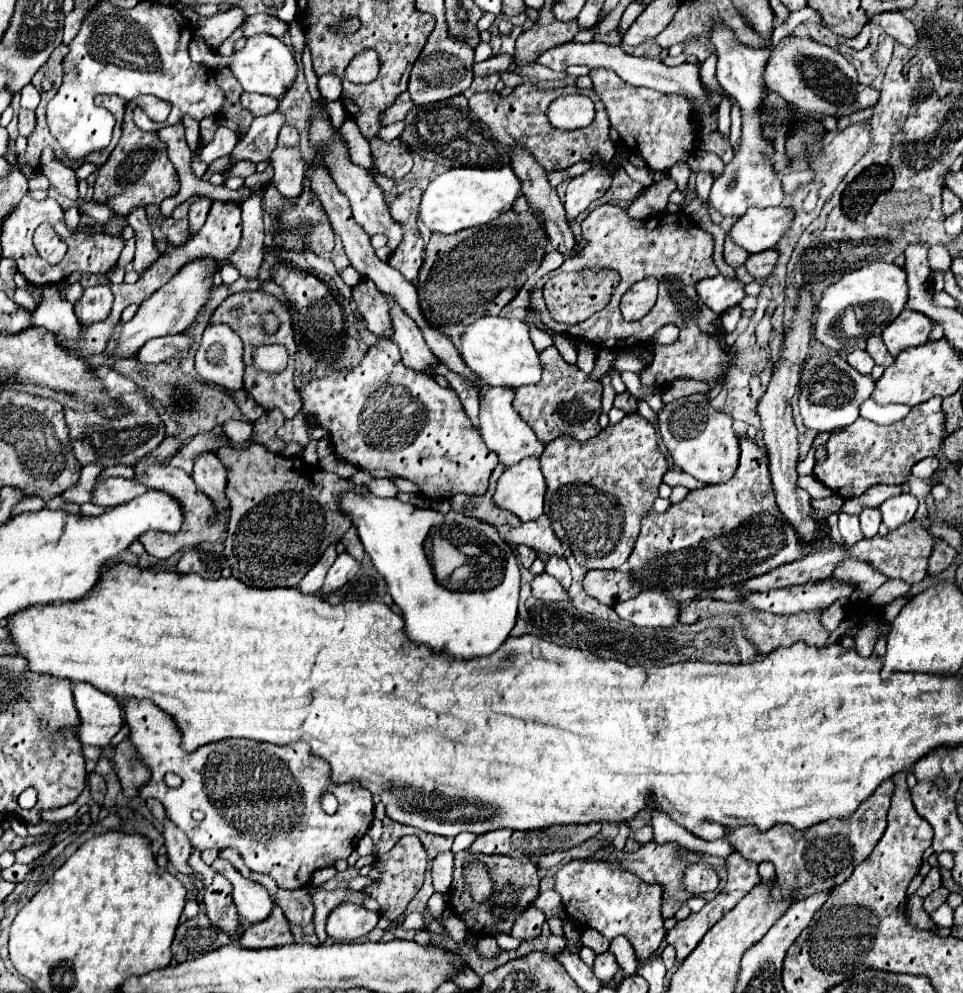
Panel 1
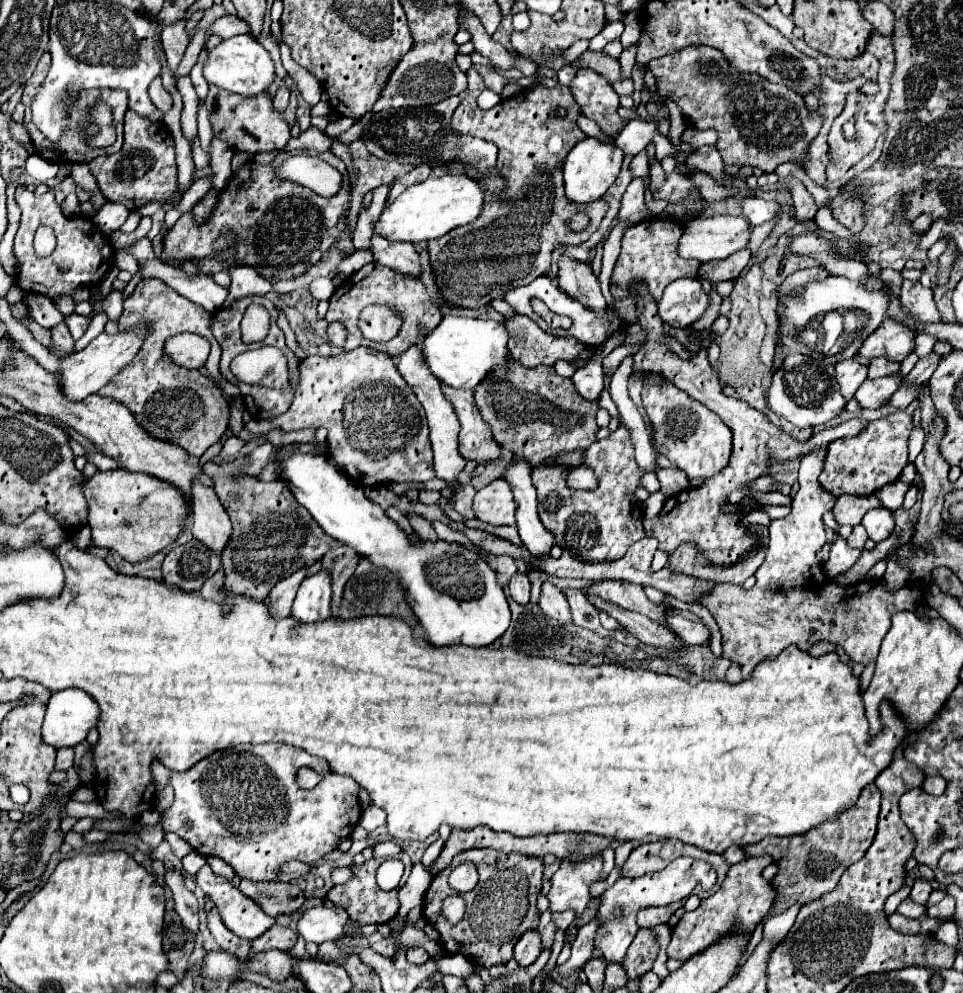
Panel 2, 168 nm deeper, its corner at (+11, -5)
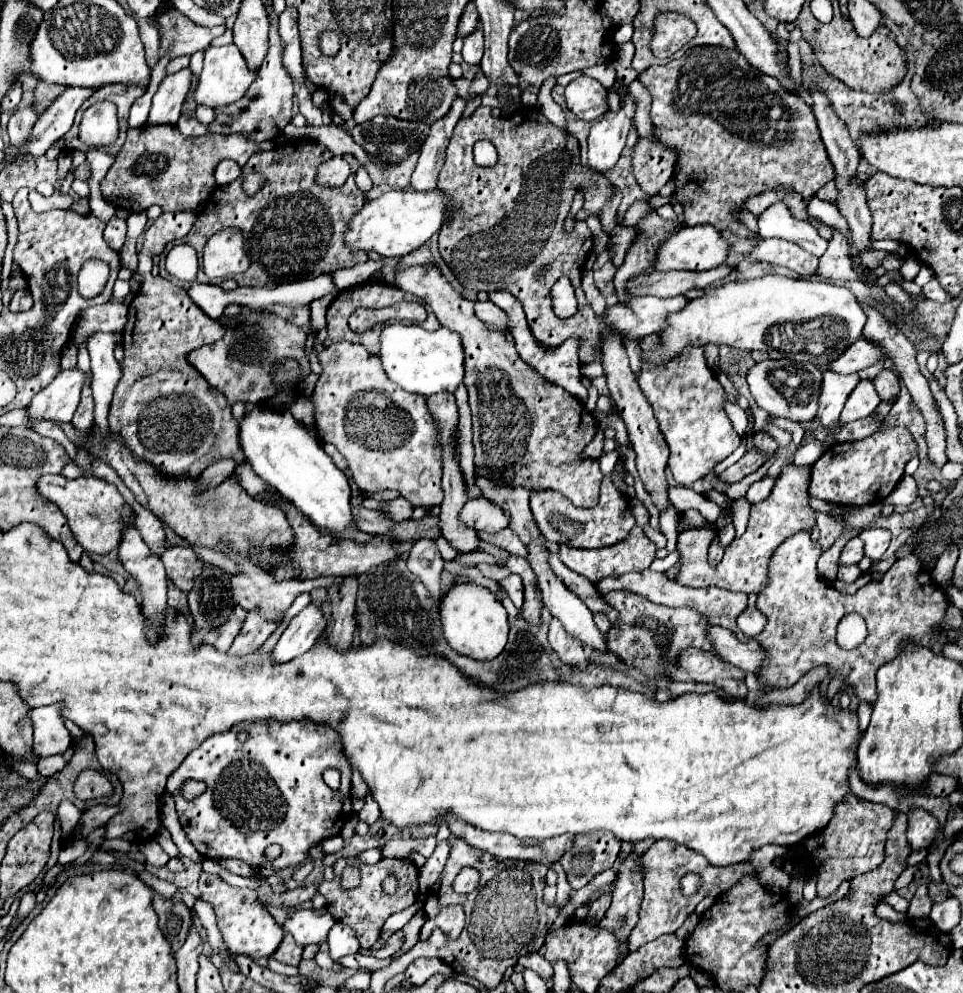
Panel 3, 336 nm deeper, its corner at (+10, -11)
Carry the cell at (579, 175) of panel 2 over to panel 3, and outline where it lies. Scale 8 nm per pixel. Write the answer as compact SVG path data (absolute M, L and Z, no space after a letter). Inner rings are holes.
M627 91L625 101L619 111L607 111L599 121L593 123L587 143L589 143L589 167L595 173L613 169L619 161L621 149L625 147L627 133L635 117L635 99Z

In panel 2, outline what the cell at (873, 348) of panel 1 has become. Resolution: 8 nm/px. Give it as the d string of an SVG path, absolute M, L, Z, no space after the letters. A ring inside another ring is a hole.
M876 357L876 359L870 359L870 365L868 365L868 379L892 375L892 373L896 373L898 369L900 369L900 363L894 363L894 361L884 359L884 357Z

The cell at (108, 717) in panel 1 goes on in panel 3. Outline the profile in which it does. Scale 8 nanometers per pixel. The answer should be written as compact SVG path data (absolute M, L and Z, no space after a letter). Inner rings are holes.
M61 703L57 705L41 705L37 709L29 709L27 717L31 721L33 727L33 753L39 757L49 757L49 755L57 755L57 753L65 753L67 747L71 745L71 735L67 731L67 727L63 725L63 715L59 713L63 709Z

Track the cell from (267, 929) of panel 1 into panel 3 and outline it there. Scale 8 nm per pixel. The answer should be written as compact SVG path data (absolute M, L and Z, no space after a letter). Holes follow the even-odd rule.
M287 933L285 939L283 939L283 943L279 945L279 949L275 951L273 959L281 961L281 963L289 963L289 965L299 965L301 953L303 953L303 947L297 945L297 943L293 941L293 937Z

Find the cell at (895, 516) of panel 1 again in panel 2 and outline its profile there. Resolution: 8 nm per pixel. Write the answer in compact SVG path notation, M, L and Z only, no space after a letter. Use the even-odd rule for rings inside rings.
M876 507L872 511L868 511L862 519L862 525L866 527L868 531L868 537L874 541L874 543L880 543L884 541L896 527L896 521L894 521L894 513L886 507Z

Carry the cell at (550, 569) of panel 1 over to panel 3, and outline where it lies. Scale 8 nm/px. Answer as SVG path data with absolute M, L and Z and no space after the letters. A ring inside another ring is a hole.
M553 619L549 625L549 643L565 665L571 665L577 669L585 669L585 665L589 665L583 645L577 639L569 637L557 619Z

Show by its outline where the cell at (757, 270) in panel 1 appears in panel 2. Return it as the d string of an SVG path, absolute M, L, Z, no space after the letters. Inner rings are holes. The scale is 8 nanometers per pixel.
M742 249L734 255L730 255L728 259L722 261L712 261L712 263L704 263L700 267L700 277L710 279L712 283L718 281L734 281L750 263L750 249Z

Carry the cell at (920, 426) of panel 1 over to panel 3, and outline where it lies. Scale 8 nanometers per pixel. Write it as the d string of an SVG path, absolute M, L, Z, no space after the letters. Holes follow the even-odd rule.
M891 427L861 441L833 443L811 467L809 493L821 501L841 507L863 507L881 503L897 487L909 459L917 455L917 443L905 427Z

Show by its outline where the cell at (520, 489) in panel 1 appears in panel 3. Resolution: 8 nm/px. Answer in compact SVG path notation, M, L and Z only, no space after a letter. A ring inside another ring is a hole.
M487 499L467 501L459 517L465 525L483 533L497 533L509 525L509 517L503 513L503 509Z

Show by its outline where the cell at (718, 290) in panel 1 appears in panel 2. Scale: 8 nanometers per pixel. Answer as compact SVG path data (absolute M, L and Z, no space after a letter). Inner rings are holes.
M676 279L658 301L658 315L672 327L686 327L708 309L708 293L700 279Z

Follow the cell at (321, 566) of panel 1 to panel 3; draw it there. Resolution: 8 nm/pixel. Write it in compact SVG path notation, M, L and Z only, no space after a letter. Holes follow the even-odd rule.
M257 609L249 611L239 635L235 637L235 641L229 649L229 655L249 655L249 653L257 651L275 629L277 629L277 625L265 621Z

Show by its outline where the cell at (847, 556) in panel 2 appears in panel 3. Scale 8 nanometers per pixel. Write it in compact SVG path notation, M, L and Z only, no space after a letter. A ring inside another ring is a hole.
M857 565L839 567L839 573L837 573L837 577L839 577L841 581L845 581L845 583L855 583L855 581L859 579L859 575L861 575L861 569L859 569Z

